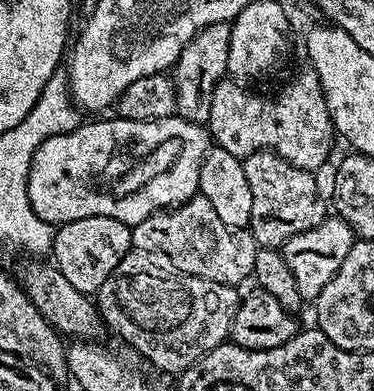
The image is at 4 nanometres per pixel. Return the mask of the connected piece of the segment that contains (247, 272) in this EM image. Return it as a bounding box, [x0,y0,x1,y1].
[131,195,259,287]

